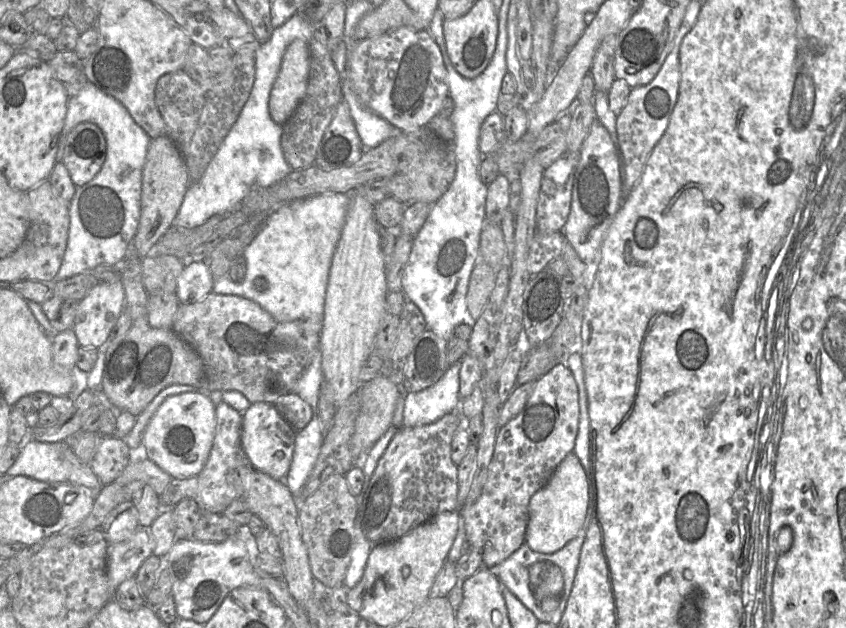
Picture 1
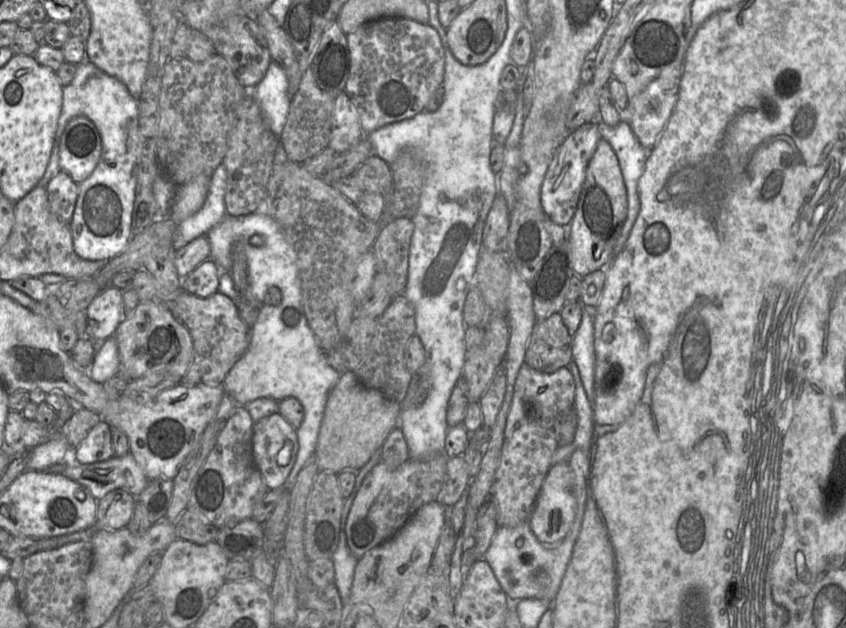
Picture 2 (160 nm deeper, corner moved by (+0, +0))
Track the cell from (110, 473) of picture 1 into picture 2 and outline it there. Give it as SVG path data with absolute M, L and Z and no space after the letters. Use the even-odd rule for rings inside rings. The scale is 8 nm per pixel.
M101 419L74 449L75 460L81 464L92 464L114 457L111 428Z

